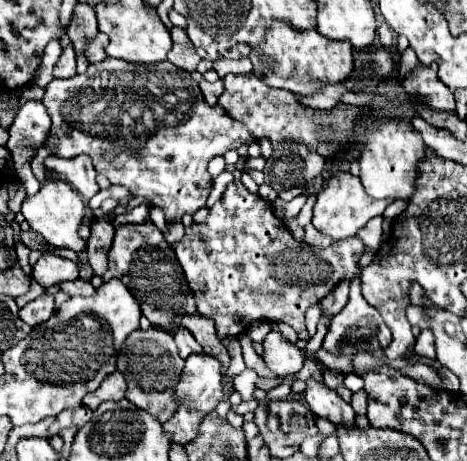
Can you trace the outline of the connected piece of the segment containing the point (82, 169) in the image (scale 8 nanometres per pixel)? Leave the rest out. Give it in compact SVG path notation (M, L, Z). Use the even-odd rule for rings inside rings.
M52 154L50 158L44 160L44 166L66 174L70 186L78 190L86 200L90 200L100 190L96 184L96 170L88 156L76 156L76 158L66 160Z

